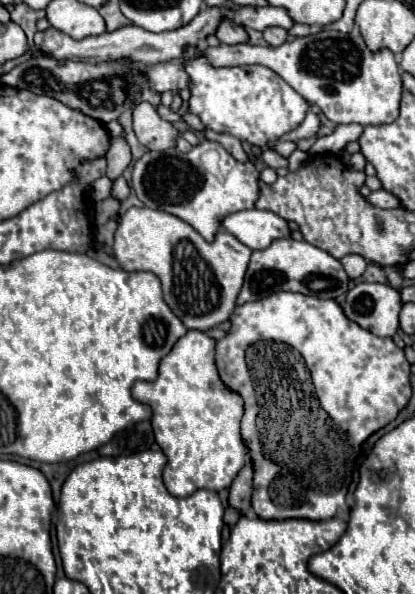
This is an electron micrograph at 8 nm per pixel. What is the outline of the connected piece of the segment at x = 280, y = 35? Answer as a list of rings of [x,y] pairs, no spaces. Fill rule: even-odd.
[[[266,28],[264,30],[264,40],[270,46],[280,46],[286,42],[286,38],[288,38],[288,32],[284,28]]]

